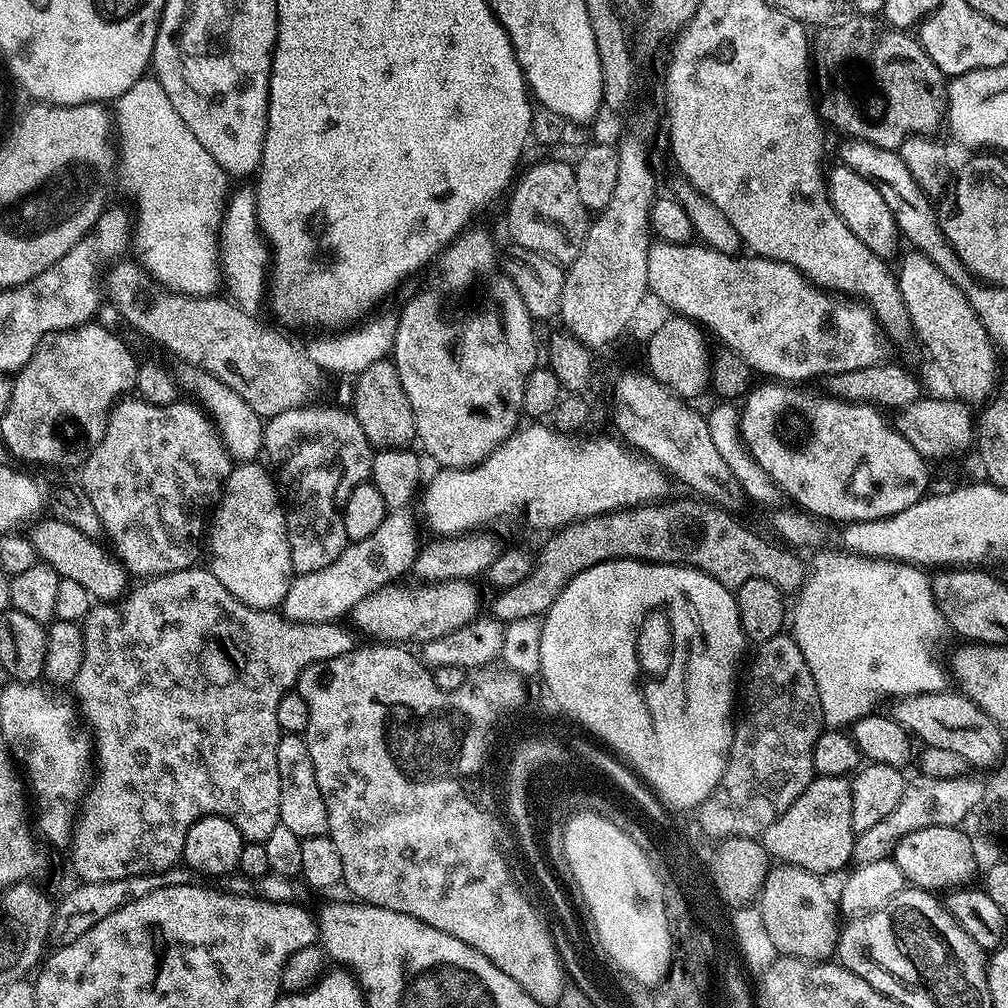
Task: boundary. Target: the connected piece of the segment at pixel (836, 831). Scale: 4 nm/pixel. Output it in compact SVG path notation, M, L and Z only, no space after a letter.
M817 775L802 790L800 797L784 811L774 823L764 831L762 843L773 861L784 866L801 868L821 878L827 872L847 869L852 859L852 847L856 841L856 831L852 829L852 785L843 776Z

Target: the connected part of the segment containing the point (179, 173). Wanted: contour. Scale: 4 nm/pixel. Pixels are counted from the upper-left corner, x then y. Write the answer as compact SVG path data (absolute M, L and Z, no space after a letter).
M155 78L134 82L126 94L114 101L114 144L118 149L118 180L120 176L125 194L136 203L130 248L136 251L135 259L140 267L167 291L178 292L181 296L213 295L219 289L216 287L222 284L220 224L230 199L229 175L194 138Z

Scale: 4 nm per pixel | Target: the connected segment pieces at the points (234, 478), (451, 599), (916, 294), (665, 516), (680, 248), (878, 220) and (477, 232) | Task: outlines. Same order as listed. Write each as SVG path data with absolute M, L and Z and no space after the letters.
M240 462L222 481L218 503L206 528L206 552L212 555L210 571L214 578L238 602L251 608L276 610L284 603L294 573L281 490L273 473L265 468L260 462Z
M471 579L464 580L438 580L435 582L413 582L414 584L404 584L408 582L393 582L384 587L374 590L370 595L362 598L350 613L350 619L356 623L357 633L365 632L372 636L376 642L395 642L404 646L407 640L420 640L427 642L438 638L442 634L450 634L458 630L458 626L466 626L466 622L476 619L480 608L480 592L475 588Z
M905 251L899 264L900 293L910 314L915 339L920 339L925 350L936 359L941 374L948 379L949 386L956 391L959 399L972 406L983 405L998 388L998 352L978 314L974 314L974 306L970 306L964 291L953 280L946 278L946 274L942 274L942 270L938 270L938 266L934 266L934 262L921 252Z
M700 498L691 499L665 499L663 502L617 508L615 512L604 512L601 516L587 516L585 520L573 520L571 524L565 524L563 528L549 535L552 537L545 542L540 556L538 552L535 557L532 572L526 574L526 578L522 578L518 586L503 589L497 595L500 597L492 604L491 615L505 622L530 616L543 617L570 581L578 574L607 560L644 560L647 564L678 564L686 568L697 568L699 572L706 573L710 578L722 582L722 586L733 590L737 590L750 578L764 578L780 588L784 594L799 592L806 579L806 564L804 568L803 562L792 553L795 551L791 547L763 540L758 533L751 532L744 524L739 524L732 517L735 515L731 511Z
M656 242L653 243L648 250L646 274L648 275L648 290L653 297L656 295L666 307L673 308L673 310L676 311L673 313L679 314L681 317L703 326L709 333L712 331L713 334L724 343L723 347L727 349L727 351L736 352L738 358L742 358L742 362L746 362L752 367L753 373L760 375L761 372L764 378L771 378L776 382L800 382L796 380L808 380L814 376L827 378L834 373L865 368L866 366L877 363L876 332L878 336L878 325L876 323L876 317L872 315L872 312L869 311L863 303L853 302L851 299L841 298L839 295L829 294L825 289L817 288L816 285L811 284L797 268L790 266L786 262L768 260L765 256L755 254L727 256L713 248L705 248L704 245L699 242L689 242L687 244L665 244L663 242Z
M836 166L833 172L831 169L827 173L826 183L828 201L834 206L838 218L842 218L842 222L846 222L846 226L850 226L850 230L854 230L854 238L858 238L866 246L870 246L870 250L874 254L878 254L881 260L892 262L894 259L893 261L895 261L902 252L900 227L890 206L886 206L882 194L878 194L878 186L874 186L874 182L862 178L862 174L854 174L854 170L843 166Z
M473 227L465 230L444 249L439 257L438 265L444 273L429 286L425 292L420 292L404 309L398 312L400 325L396 331L396 346L394 349L394 363L398 370L398 378L402 378L402 390L406 390L406 398L410 398L410 406L414 410L414 422L416 423L416 440L424 447L423 455L440 464L441 469L446 468L475 468L487 458L491 452L508 439L513 432L517 431L522 420L522 394L524 384L528 380L532 369L537 367L536 360L536 332L534 321L530 313L526 310L516 287L512 285L508 276L503 271L498 270L498 252L492 245L492 240L482 229Z

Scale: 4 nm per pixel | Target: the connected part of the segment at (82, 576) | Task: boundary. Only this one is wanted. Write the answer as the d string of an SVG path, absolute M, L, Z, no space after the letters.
M47 516L39 520L31 523L33 526L28 530L28 537L43 563L51 566L61 578L78 581L97 601L114 602L123 597L128 574L115 557L104 553L95 539L86 537L78 528L56 517Z

